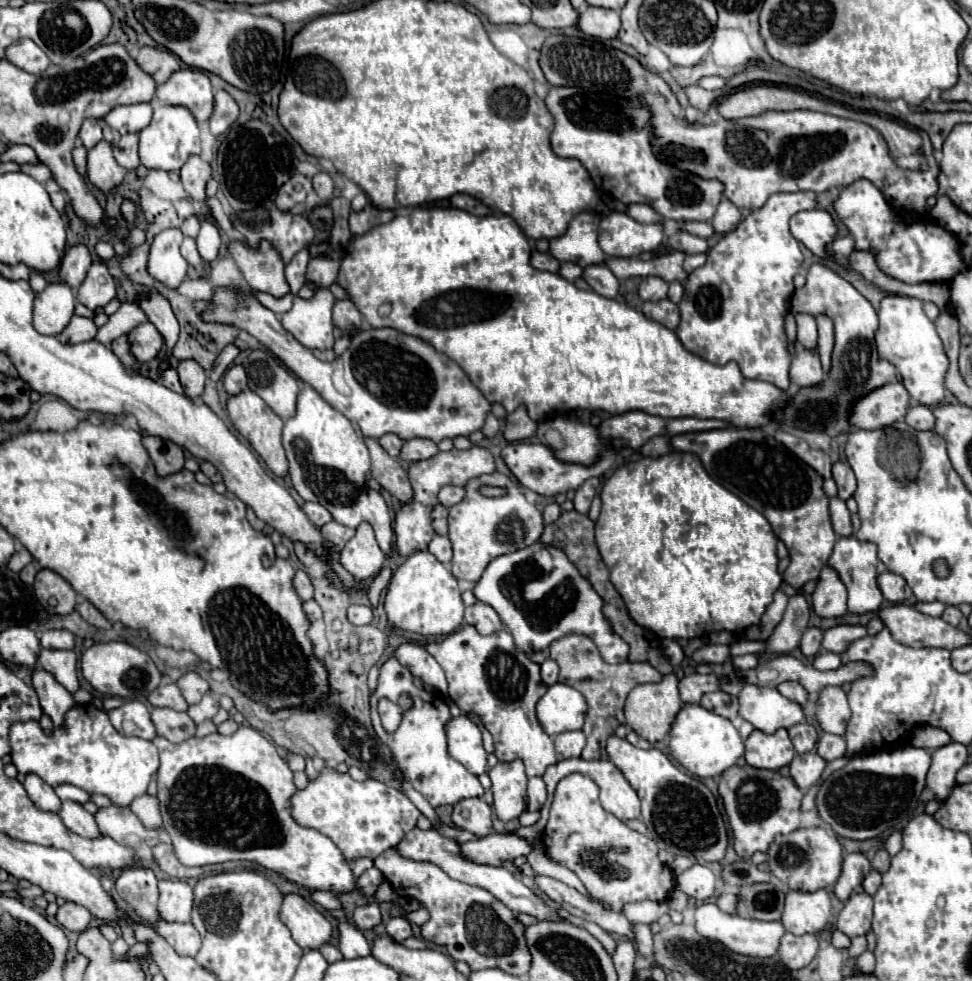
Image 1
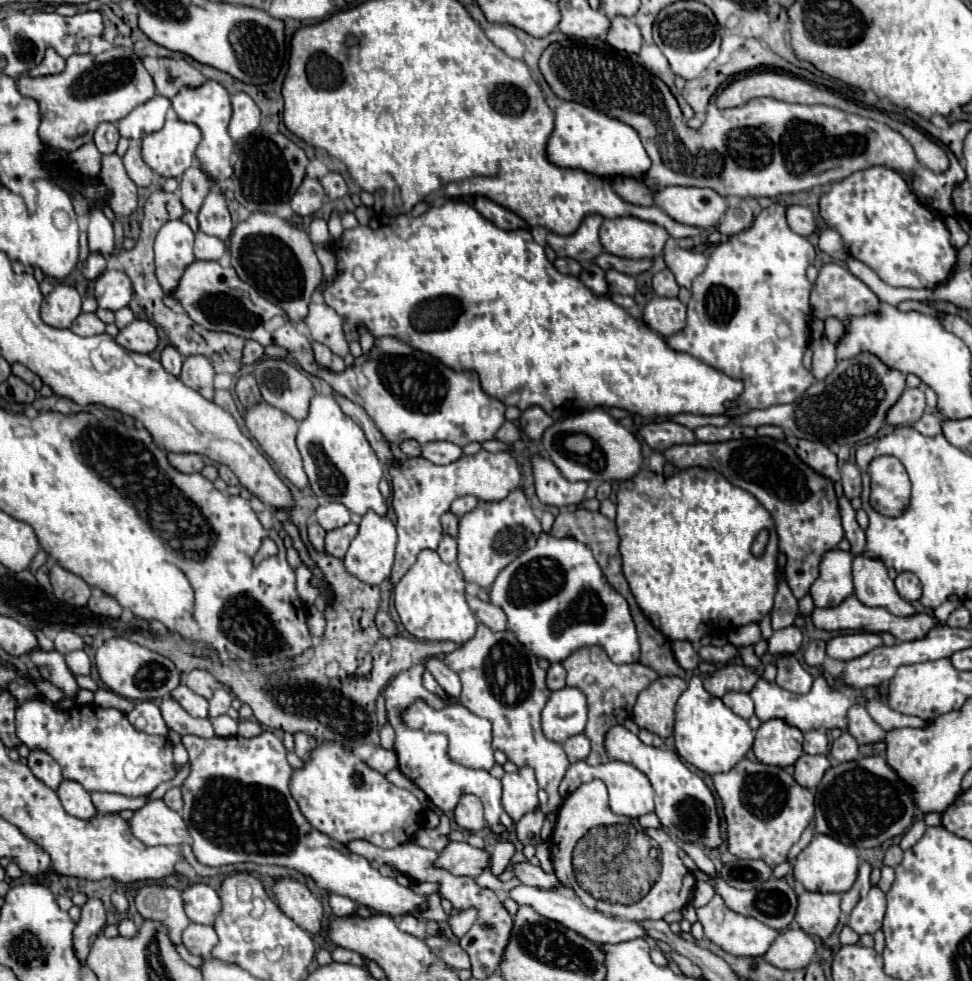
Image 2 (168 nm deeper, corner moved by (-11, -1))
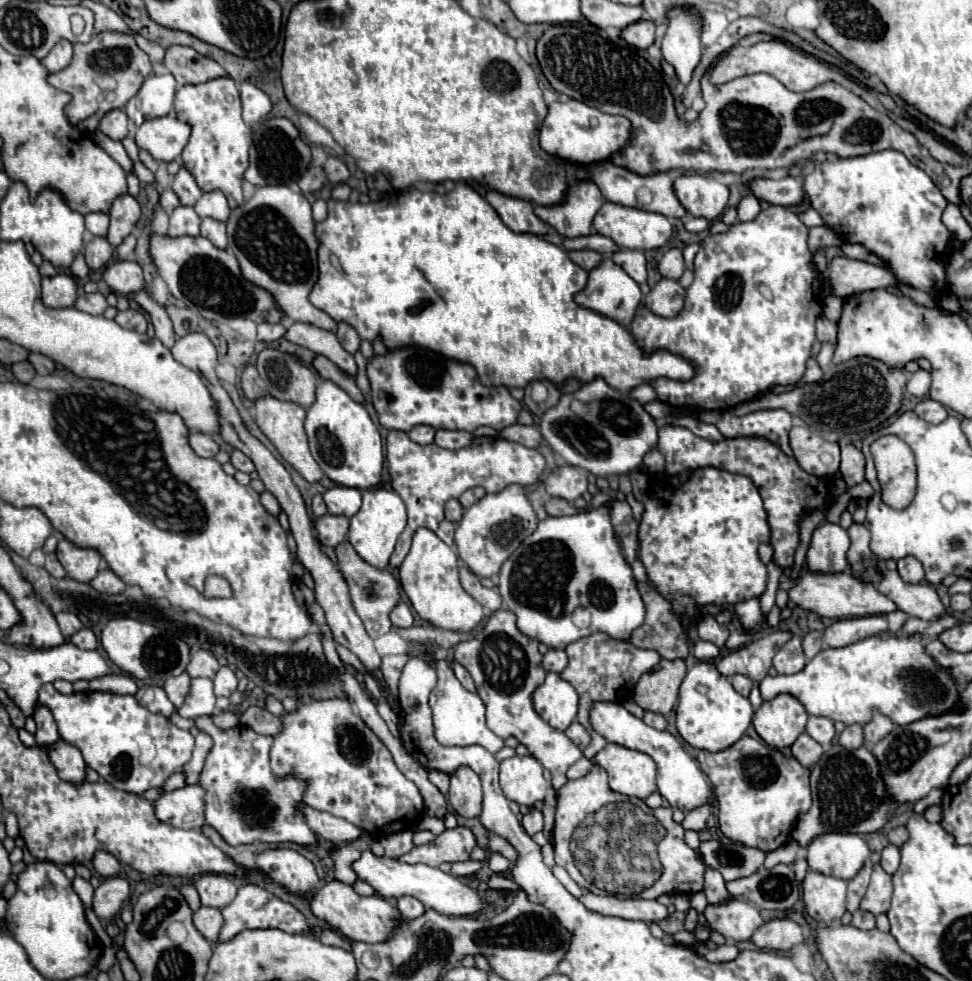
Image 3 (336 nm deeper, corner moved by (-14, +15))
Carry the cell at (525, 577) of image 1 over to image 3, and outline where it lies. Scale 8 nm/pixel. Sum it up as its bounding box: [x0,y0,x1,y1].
[498,504,646,650]

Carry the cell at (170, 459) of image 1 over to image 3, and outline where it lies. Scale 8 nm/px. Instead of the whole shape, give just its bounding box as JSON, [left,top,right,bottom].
[190,432,220,458]

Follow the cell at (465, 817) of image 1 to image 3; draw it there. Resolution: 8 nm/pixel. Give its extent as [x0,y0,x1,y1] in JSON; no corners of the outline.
[448,766,482,818]

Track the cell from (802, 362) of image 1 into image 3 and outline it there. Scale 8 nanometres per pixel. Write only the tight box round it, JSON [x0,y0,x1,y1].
[816,316,836,342]

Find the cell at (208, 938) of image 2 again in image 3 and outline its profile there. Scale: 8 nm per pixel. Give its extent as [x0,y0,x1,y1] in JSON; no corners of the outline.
[194,906,224,942]

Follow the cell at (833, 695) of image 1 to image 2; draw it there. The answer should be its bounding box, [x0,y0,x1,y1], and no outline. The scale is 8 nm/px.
[847,702,885,744]

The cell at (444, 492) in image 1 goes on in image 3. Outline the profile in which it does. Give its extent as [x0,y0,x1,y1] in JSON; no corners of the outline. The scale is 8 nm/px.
[458,486,486,508]

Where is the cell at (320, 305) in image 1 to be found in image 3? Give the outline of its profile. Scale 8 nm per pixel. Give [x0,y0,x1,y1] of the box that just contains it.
[336,324,360,354]

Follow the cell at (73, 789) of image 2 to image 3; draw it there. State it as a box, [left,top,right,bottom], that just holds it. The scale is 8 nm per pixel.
[48,740,86,784]

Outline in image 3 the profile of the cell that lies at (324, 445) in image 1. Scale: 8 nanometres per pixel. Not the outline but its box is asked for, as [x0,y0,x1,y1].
[304,380,384,490]

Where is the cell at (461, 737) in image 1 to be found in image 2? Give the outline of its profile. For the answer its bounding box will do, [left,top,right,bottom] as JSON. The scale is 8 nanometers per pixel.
[401,704,493,770]

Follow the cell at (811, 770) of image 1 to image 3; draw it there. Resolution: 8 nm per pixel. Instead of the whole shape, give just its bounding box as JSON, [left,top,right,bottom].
[790,732,822,766]

